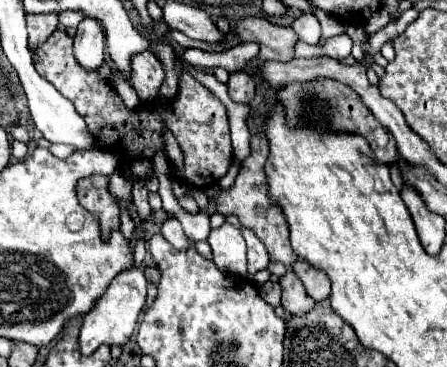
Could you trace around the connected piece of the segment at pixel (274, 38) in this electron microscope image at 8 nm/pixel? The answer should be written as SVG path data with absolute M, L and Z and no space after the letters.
M242 17L234 23L234 35L240 43L258 43L258 59L290 61L294 57L292 45L296 43L296 33L292 27L276 27L262 17Z

